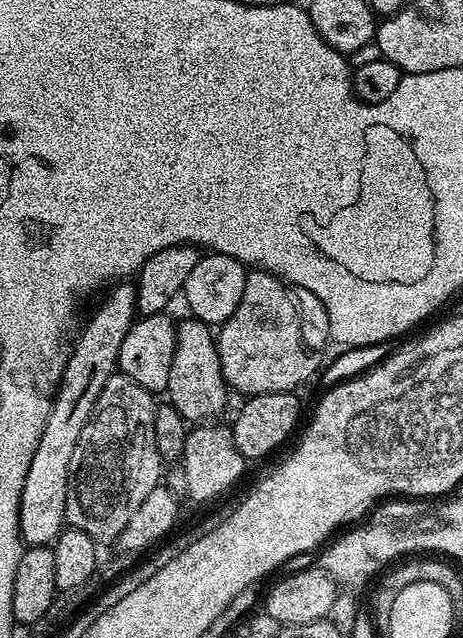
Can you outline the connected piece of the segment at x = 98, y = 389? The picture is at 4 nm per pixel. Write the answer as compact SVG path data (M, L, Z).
M120 282L116 289L96 308L96 313L84 324L80 337L75 337L64 362L64 372L60 375L60 383L52 398L52 409L46 418L46 426L42 430L42 438L30 460L30 470L26 472L26 482L22 488L20 499L20 539L28 546L48 546L55 541L65 527L66 498L68 497L68 479L70 478L70 460L74 458L74 446L78 446L78 438L82 438L82 430L98 402L98 394L102 394L102 386L118 372L118 350L122 350L130 326L136 323L136 285L132 282Z

